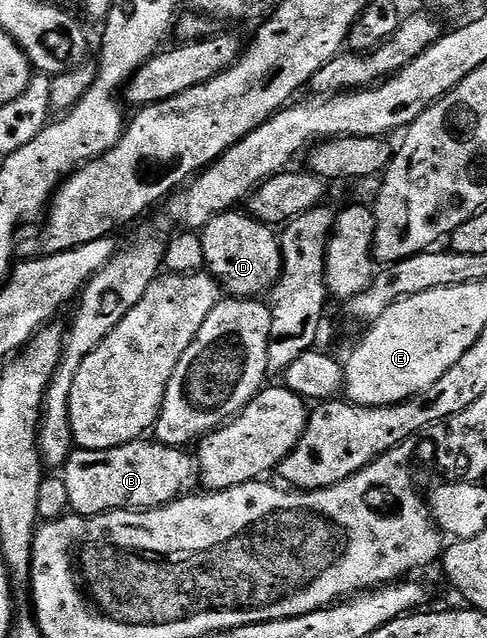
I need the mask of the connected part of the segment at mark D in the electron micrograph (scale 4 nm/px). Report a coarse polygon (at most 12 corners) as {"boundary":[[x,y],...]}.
{"boundary":[[215,214],[199,231],[225,295],[259,299],[281,275],[273,227]]}

